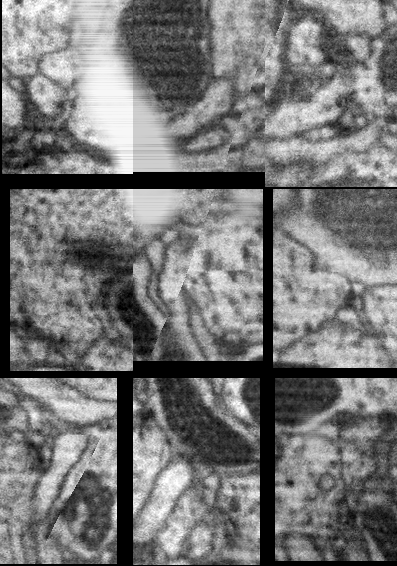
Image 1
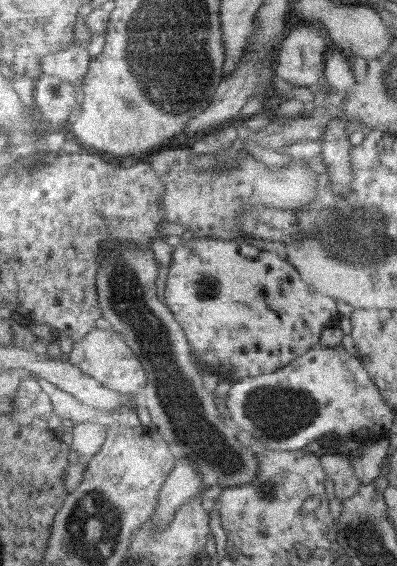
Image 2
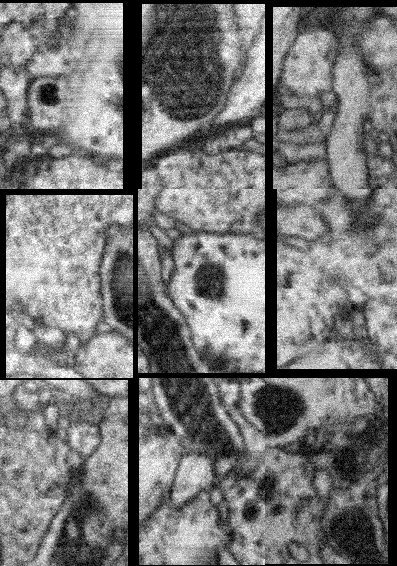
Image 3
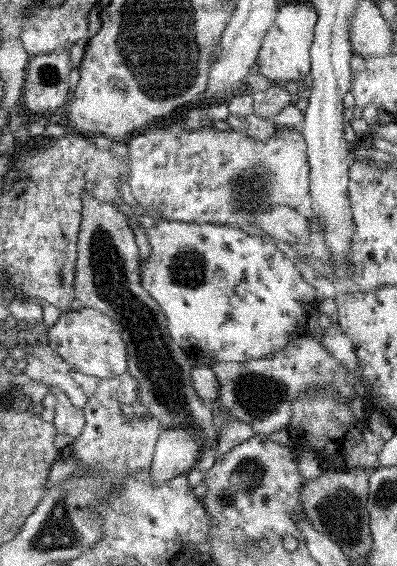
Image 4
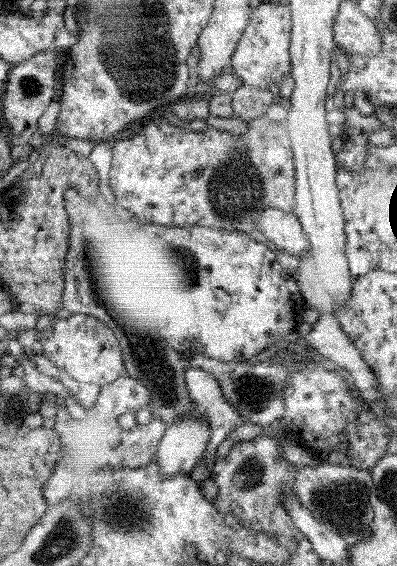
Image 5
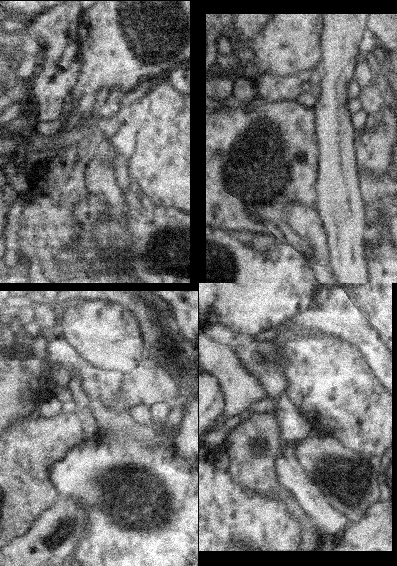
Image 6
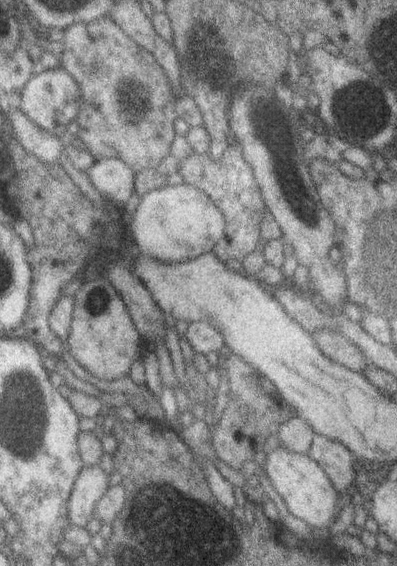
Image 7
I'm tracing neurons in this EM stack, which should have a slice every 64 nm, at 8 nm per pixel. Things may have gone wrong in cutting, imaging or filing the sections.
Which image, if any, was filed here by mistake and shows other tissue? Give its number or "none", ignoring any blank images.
7

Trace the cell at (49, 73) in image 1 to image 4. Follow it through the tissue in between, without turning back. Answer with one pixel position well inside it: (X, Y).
(48, 31)

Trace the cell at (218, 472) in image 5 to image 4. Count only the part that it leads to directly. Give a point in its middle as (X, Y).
(254, 492)

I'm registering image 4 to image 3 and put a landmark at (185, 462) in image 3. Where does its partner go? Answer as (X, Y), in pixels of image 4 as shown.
(159, 447)

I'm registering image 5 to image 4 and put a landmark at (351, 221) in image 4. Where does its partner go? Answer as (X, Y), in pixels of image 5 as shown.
(337, 214)

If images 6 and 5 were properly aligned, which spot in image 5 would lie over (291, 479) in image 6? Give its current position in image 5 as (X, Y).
(286, 503)

